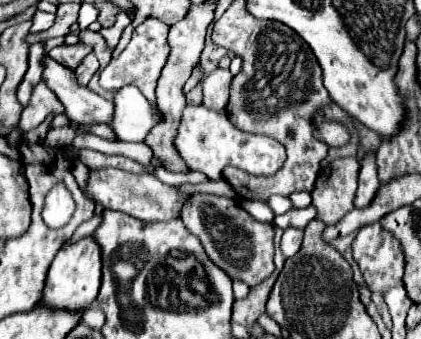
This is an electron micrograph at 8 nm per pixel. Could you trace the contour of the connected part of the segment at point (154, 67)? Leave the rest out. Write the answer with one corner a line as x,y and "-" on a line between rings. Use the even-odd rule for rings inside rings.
147,17
145,23
141,23
139,27
135,27
133,37
131,37
129,45
125,47
125,51
117,59
113,59
101,71
101,77
99,77
101,87
117,91
123,85
135,85
147,97
147,101
151,105
155,105
155,85
157,85
161,69
165,67
165,61
169,57
167,33
169,33
169,25
165,25
163,21
157,21
155,17

